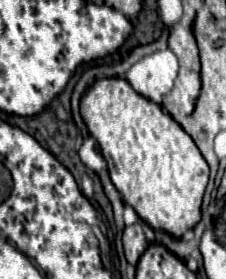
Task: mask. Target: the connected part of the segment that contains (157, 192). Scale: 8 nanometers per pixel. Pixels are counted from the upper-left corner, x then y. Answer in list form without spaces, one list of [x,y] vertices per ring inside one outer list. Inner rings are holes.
[[[122,78],[98,80],[82,98],[82,118],[108,162],[112,184],[122,200],[154,230],[182,238],[202,216],[208,164],[192,138],[160,106],[140,96]]]

